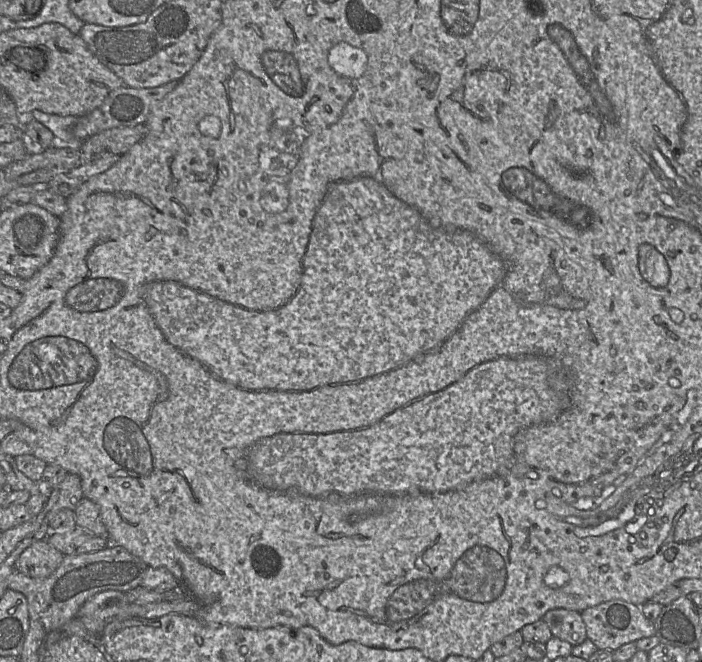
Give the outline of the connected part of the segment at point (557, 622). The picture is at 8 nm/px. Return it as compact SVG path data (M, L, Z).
M556 608L549 610L542 620L546 622L554 637L573 646L582 644L588 638L581 612Z

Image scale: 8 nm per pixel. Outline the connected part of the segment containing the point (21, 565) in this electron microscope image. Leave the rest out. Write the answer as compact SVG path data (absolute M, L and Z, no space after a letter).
M46 539L33 542L16 563L20 573L31 578L47 578L58 568L64 555L51 546Z

